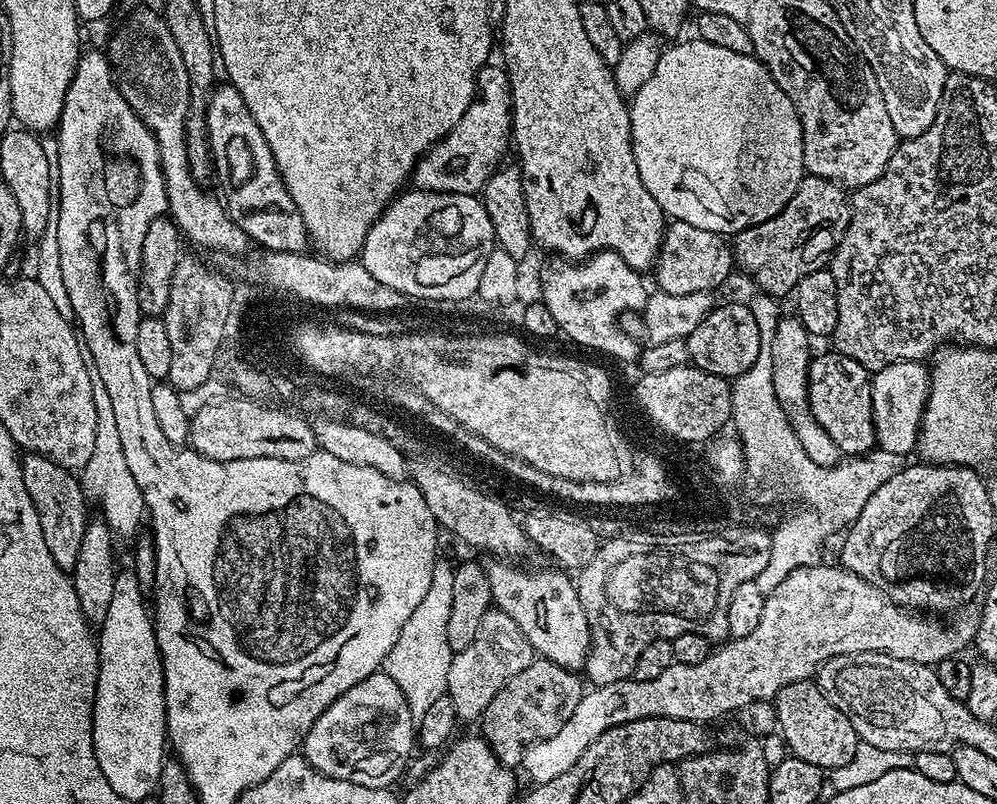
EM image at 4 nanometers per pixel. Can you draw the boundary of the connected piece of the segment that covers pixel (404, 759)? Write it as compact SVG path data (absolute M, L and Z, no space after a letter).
M383 670L370 674L358 682L358 686L350 686L346 694L339 696L310 726L310 734L306 734L302 745L304 759L312 763L322 774L333 776L339 780L349 780L358 786L371 788L388 788L406 772L406 765L413 759L414 717L408 703L404 700L402 690L394 678L387 676Z

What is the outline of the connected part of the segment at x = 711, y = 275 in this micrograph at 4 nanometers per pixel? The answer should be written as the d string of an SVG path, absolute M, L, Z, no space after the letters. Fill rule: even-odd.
M672 220L664 230L655 272L655 287L666 294L715 293L716 288L722 287L728 275L734 272L732 249L729 241L719 232L701 230L698 226L690 226L690 222Z

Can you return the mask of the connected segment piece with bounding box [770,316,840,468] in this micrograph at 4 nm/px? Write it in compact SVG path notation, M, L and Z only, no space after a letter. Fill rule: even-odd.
M794 316L781 317L776 323L775 338L771 342L772 365L774 366L775 394L784 411L793 419L793 428L796 436L799 438L799 444L806 453L807 457L816 465L822 465L824 468L831 468L839 463L840 453L834 442L831 442L830 436L818 426L816 420L806 418L808 414L808 374L809 366L812 361L810 354L811 339L808 332L800 324L800 321ZM805 416L805 420L798 420Z

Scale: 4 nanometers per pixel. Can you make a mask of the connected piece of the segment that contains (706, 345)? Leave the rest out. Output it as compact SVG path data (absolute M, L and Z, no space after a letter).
M724 304L713 307L710 314L687 338L688 359L691 367L701 368L715 376L735 378L741 376L754 362L765 347L758 330L758 318L754 318L751 307L745 304Z

